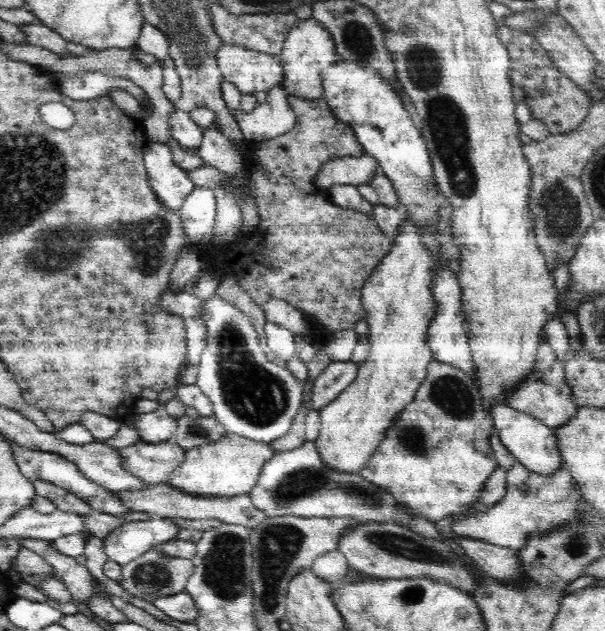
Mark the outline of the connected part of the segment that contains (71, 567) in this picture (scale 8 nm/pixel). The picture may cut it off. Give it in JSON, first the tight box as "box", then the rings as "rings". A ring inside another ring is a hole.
{"box":[17,538,102,605],"rings":[[[36,538],[18,539],[17,541],[25,549],[35,552],[38,556],[41,556],[46,563],[56,568],[56,576],[66,584],[68,591],[77,602],[88,605],[90,598],[92,598],[98,590],[102,592],[102,588],[94,583],[94,578],[87,567],[78,564],[75,557],[58,553],[58,551],[54,549],[52,541]]]}

